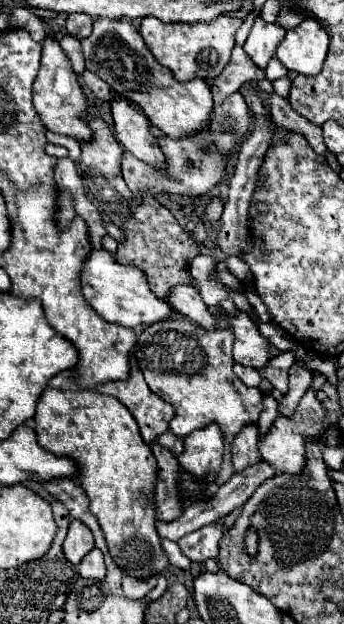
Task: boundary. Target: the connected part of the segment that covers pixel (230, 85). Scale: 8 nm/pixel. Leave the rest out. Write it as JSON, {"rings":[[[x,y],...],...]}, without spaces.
{"rings":[[[236,45],[232,49],[230,63],[224,67],[222,75],[218,75],[218,79],[214,79],[214,83],[212,83],[214,103],[216,105],[224,103],[246,81],[258,81],[258,79],[264,79],[264,71],[254,65],[254,61],[246,55],[246,51],[240,45]]]}

